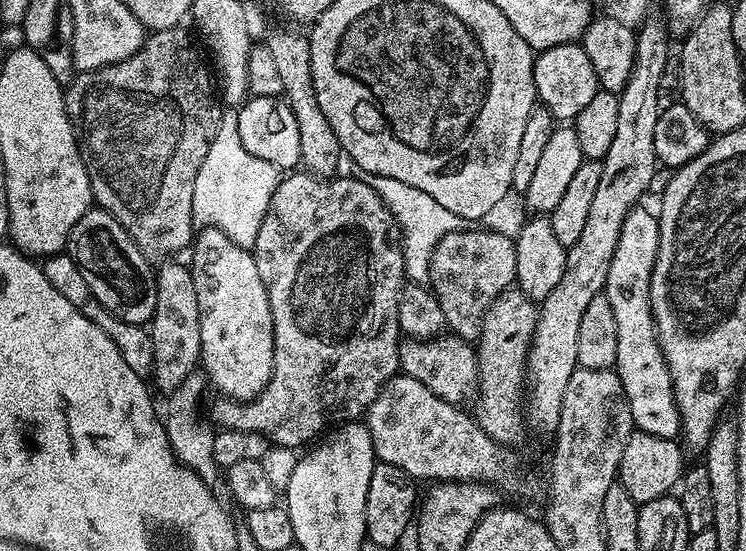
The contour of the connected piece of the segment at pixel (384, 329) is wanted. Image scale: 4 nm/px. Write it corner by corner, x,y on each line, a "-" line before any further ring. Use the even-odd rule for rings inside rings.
296,170
285,175
274,190
274,198
270,198
270,206
266,210
266,218
262,218
262,226
258,226
256,245
250,250
254,262
258,266
258,274
268,291
270,314
274,322
274,370
270,382
253,400
229,400
216,398
212,404
211,423
217,429
246,430
254,434
262,434
273,445
282,448
299,449
300,444
307,445
315,441
320,431
327,424
339,425
341,422
352,422
363,417
374,398
384,389
384,383
401,371
400,341
402,333
398,322
398,302
404,275
404,246
400,234
400,225
396,223
394,214
378,198
378,194
366,182
349,178
321,178
307,170

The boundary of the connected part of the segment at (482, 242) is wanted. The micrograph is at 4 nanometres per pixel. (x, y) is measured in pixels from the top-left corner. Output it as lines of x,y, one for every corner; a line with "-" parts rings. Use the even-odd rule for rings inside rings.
484,226
442,237
430,258
430,287
442,306
447,331
469,342
480,339
480,323
493,300
516,283
516,241
511,235
487,232

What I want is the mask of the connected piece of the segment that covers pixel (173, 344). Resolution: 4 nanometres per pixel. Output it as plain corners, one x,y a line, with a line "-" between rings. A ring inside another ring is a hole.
169,258
155,269
156,301
150,321
150,331
154,342
154,366
151,383
156,383
157,393
171,394
182,386
191,372
200,364
200,311
198,293
194,290
194,278
187,263
179,264
179,259

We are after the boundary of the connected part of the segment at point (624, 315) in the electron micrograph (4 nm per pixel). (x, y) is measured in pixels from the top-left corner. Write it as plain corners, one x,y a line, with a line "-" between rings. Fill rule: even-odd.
644,206
630,209
614,258
610,258
610,272
606,274
603,296
614,306
614,322
618,322
618,358
614,371
622,382
628,399
633,425
646,434
676,440
681,435
680,411
672,397
672,379
668,363
656,337
656,327
650,306
650,274
658,258
660,222
655,211
647,212

